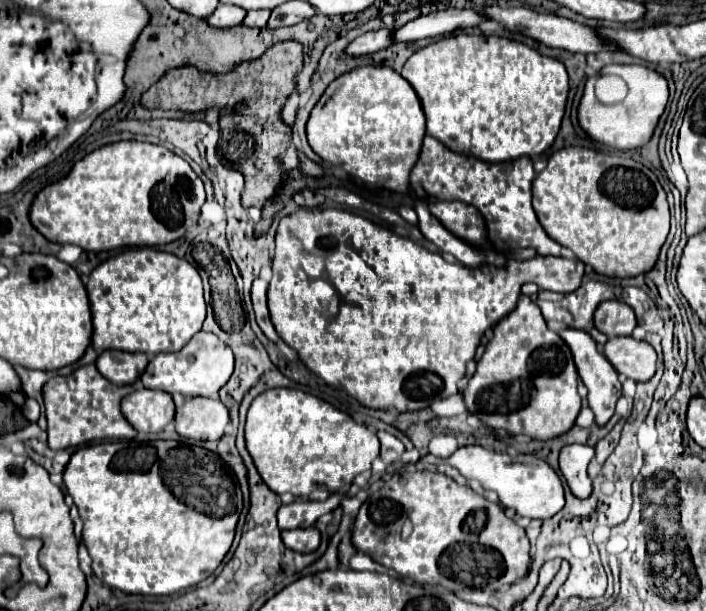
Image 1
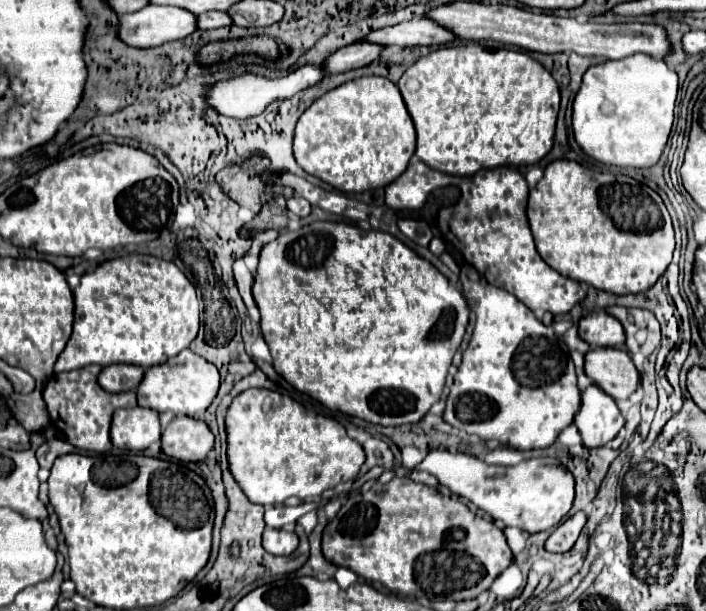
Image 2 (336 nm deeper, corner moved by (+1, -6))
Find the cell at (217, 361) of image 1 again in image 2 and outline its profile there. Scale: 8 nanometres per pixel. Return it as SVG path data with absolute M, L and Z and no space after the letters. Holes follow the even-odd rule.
M184 349L174 359L168 359L162 365L154 365L146 369L144 379L138 385L138 405L160 411L161 428L166 427L178 415L190 415L194 419L204 421L202 416L214 401L218 393L218 385L220 385L218 369L212 363L208 363L204 357L196 355L194 351Z

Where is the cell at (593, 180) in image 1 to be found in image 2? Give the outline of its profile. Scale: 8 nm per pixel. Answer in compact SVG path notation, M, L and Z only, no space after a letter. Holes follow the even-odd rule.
M556 159L544 169L544 177L530 191L528 219L538 253L552 269L608 293L642 293L658 281L672 261L674 229L662 197L626 173L594 171L570 159Z

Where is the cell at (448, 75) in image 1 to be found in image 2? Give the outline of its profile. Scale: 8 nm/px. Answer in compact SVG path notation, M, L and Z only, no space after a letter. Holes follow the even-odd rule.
M480 43L442 47L408 67L398 81L398 89L416 127L416 155L432 169L468 177L480 169L532 165L552 149L560 89L554 77L522 51L504 47L488 49Z

